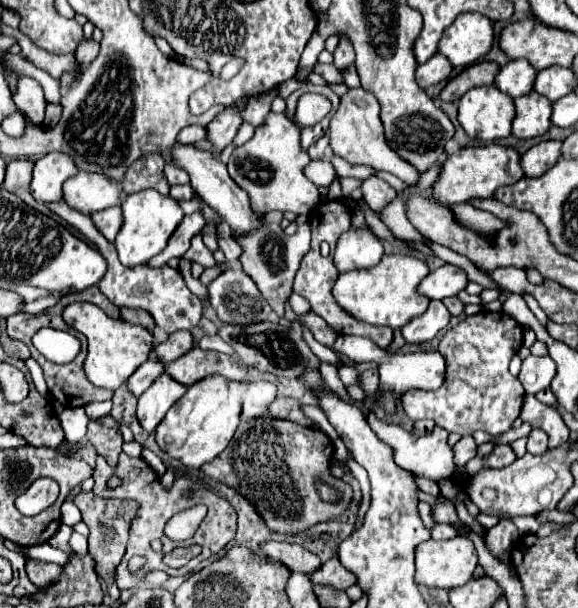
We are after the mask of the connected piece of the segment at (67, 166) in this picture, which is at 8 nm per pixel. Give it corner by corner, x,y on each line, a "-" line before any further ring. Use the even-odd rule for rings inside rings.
49,152
35,162
31,194
39,202
55,202
63,198
63,182
79,170
75,162
63,152

